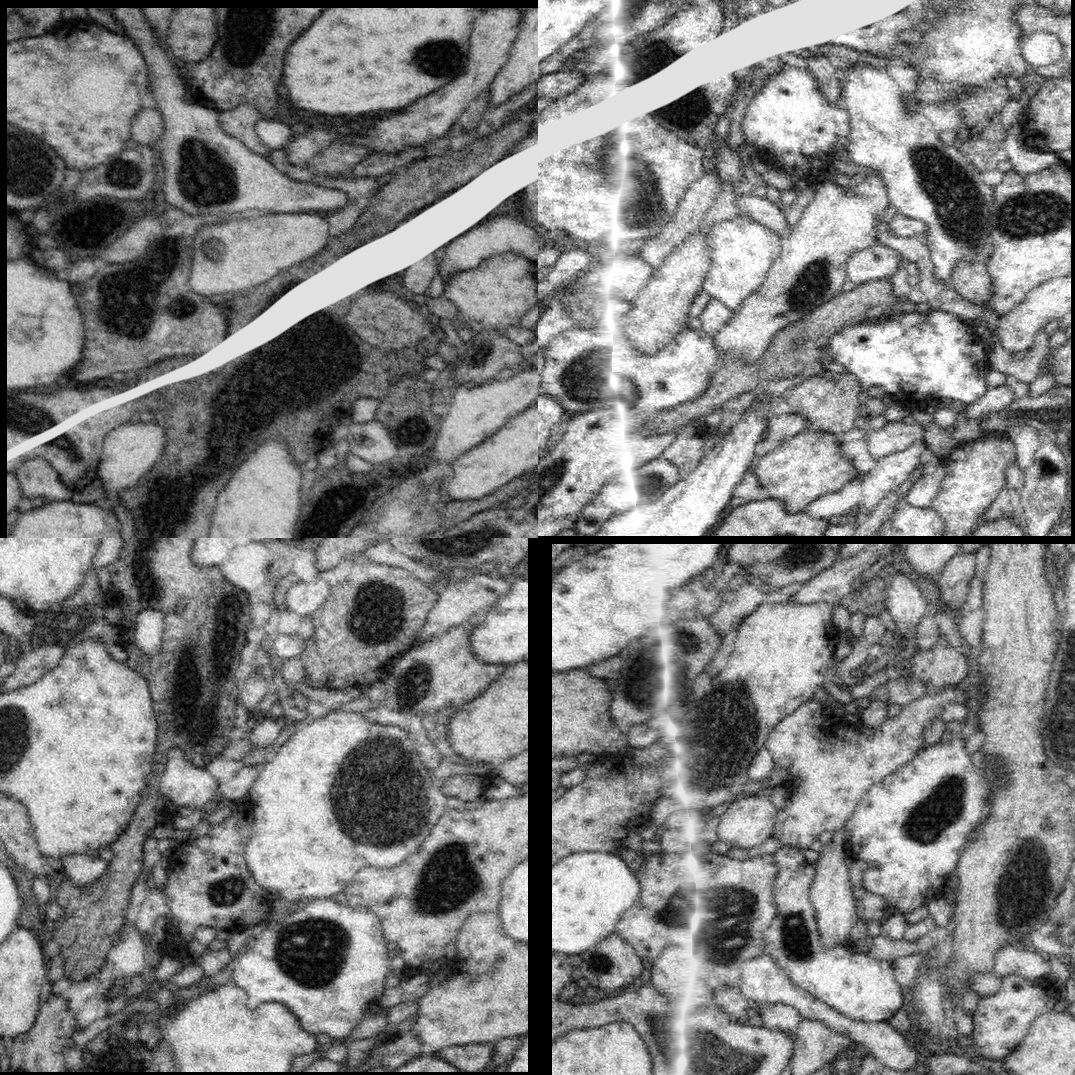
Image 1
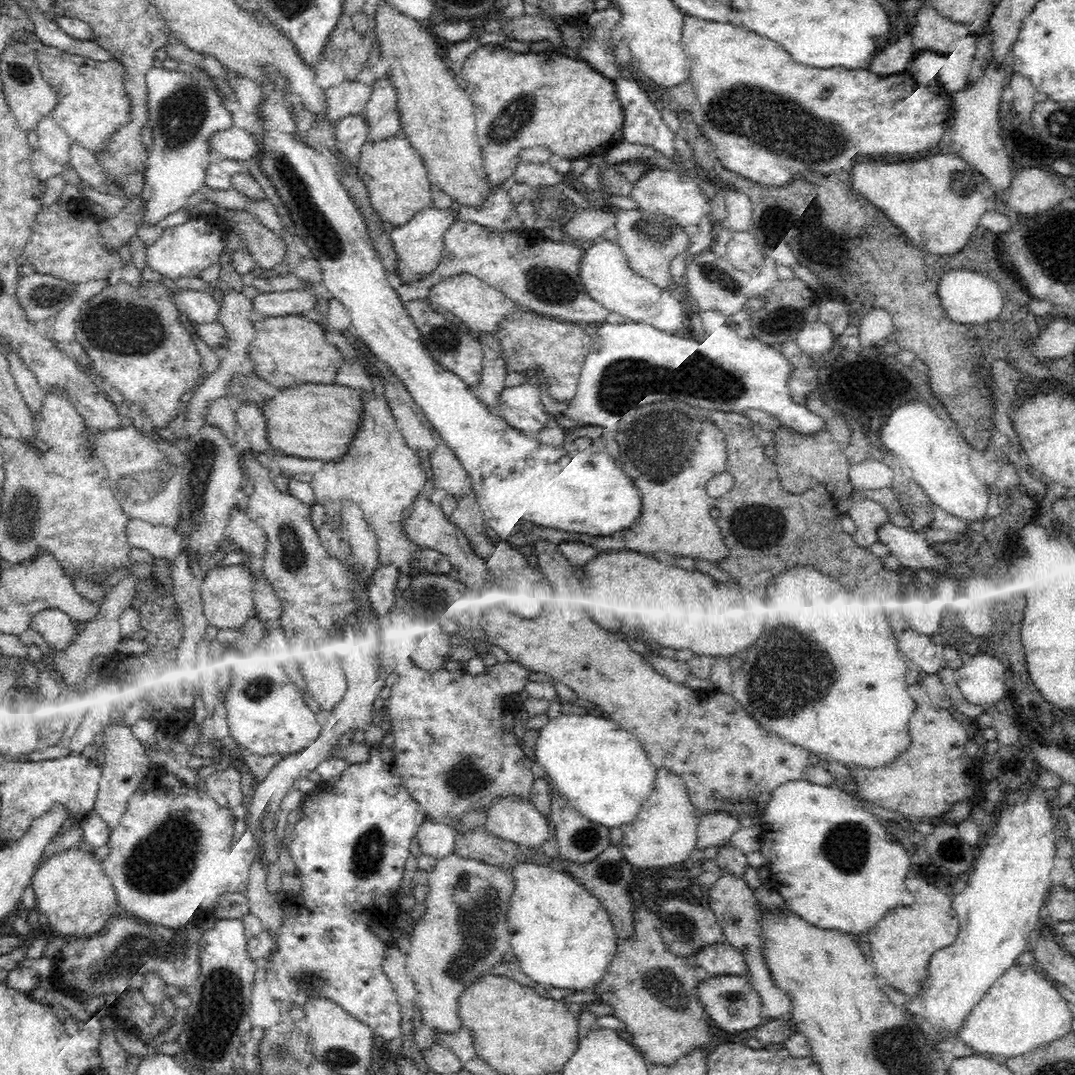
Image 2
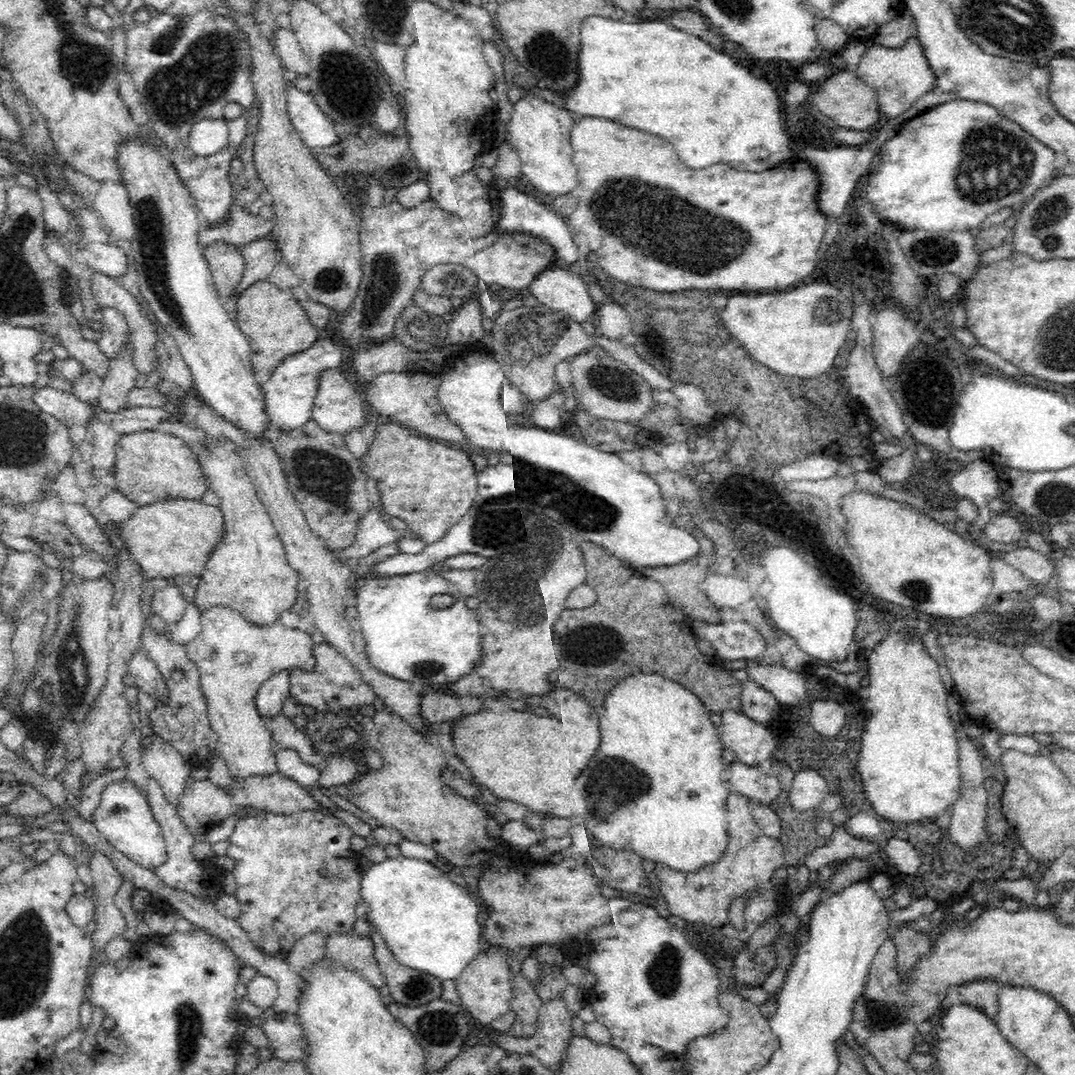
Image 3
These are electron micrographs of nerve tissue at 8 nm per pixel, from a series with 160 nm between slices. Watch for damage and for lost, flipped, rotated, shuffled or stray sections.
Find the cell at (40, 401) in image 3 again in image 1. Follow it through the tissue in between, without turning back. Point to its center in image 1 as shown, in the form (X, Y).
(890, 472)

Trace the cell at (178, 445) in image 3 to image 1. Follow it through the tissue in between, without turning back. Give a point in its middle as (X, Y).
(810, 465)

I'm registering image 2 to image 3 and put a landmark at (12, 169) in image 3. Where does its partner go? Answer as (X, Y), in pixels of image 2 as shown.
(119, 52)

